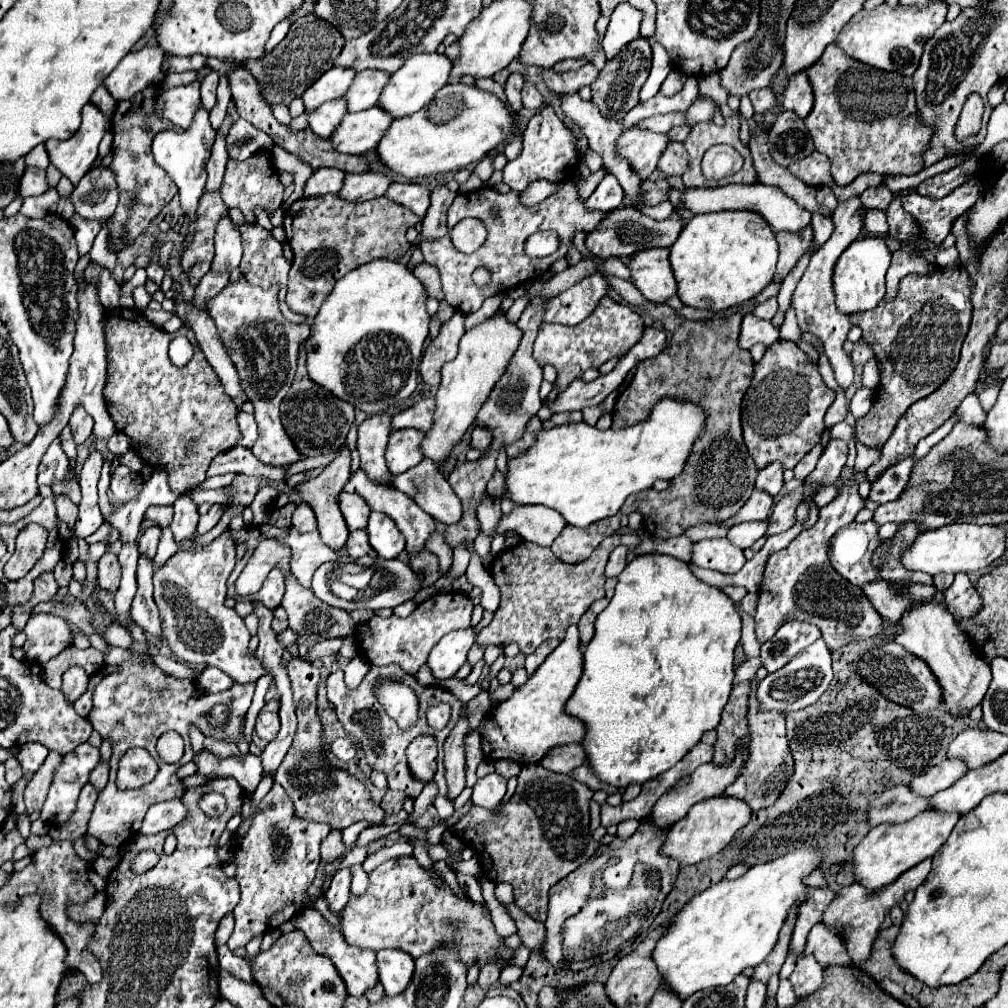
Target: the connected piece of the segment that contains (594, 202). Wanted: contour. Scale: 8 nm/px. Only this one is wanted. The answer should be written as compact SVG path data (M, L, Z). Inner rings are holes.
M607 174L599 186L595 188L595 192L589 196L589 200L585 202L587 208L591 210L601 210L601 212L609 212L619 208L623 202L623 188L619 186L617 178L613 174Z

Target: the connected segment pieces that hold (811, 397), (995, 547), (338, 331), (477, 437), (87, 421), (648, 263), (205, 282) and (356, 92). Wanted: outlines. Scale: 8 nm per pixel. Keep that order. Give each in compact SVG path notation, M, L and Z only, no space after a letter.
M777 340L773 342L761 362L755 364L753 382L747 390L747 396L743 398L743 410L741 410L741 422L743 422L743 438L749 454L755 460L755 466L761 470L773 462L783 464L783 468L795 468L795 464L819 442L825 424L823 416L827 408L833 404L835 392L825 386L819 366L793 342Z
M947 524L935 530L921 530L911 546L901 554L901 564L909 570L919 570L935 576L937 572L977 572L999 560L1005 552L1005 526L977 524Z
M371 260L345 274L341 280L337 280L333 292L323 302L313 320L309 340L305 342L309 378L333 392L337 398L369 414L385 412L389 406L395 406L399 400L411 396L411 392L417 388L421 352L425 338L429 336L431 316L427 314L425 302L425 286L405 264L397 260Z
M477 426L471 432L471 446L477 448L477 450L481 450L481 452L485 452L491 446L491 432L487 428L479 428Z
M77 406L71 414L71 420L69 420L69 426L73 430L73 436L75 436L75 442L81 444L83 440L87 440L93 432L93 418L85 412L85 408Z
M669 248L641 250L633 256L629 268L633 274L633 284L649 302L665 304L677 294L677 282L669 264Z
M207 272L199 286L195 288L195 298L193 298L193 304L195 308L199 310L205 310L207 308L207 302L217 296L217 292L221 292L225 286L229 284L229 274L215 274L215 272Z
M381 70L359 72L355 76L351 88L345 94L349 112L361 112L361 110L377 106L379 96L381 96L385 84L389 82L389 76L391 76L389 72L381 72Z

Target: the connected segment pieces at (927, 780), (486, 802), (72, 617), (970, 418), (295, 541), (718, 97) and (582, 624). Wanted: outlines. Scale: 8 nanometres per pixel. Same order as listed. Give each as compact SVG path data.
M943 760L941 764L933 766L929 772L917 776L913 782L911 782L911 788L921 794L921 796L933 796L945 788L949 788L951 784L955 784L961 776L967 774L969 768L965 768L965 762L963 760Z
M491 772L477 780L477 784L473 786L471 800L473 804L483 806L483 808L495 808L501 804L505 796L505 786L507 786L507 780L501 774Z
M75 600L69 605L59 601L42 602L31 610L31 616L39 613L51 613L65 620L69 620L88 636L95 632L89 624L87 609L78 600Z
M971 392L971 394L957 406L955 416L959 416L961 422L983 426L985 416L983 416L983 408L979 406L979 400L977 400L977 394L975 394L975 392Z
M291 528L281 542L291 546L291 550L293 550L291 572L305 588L311 586L311 576L323 562L339 560L339 554L323 544L319 532L301 534L295 528Z
M717 70L707 76L701 77L699 82L700 94L711 97L721 109L721 113L724 118L730 117L732 115L740 116L739 113L734 113L727 106L728 94L721 85L720 79L721 70Z
M601 598L601 600L597 600L593 606L589 606L589 610L581 616L581 620L579 620L579 632L581 632L581 646L583 646L583 648L585 648L585 646L589 644L589 640L593 638L593 624L595 624L597 614L599 614L607 604L609 604L609 600L607 600L607 598Z

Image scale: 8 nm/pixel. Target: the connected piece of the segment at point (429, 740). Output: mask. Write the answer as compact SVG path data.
M417 736L407 748L409 772L419 782L429 782L437 770L437 738L435 736Z

